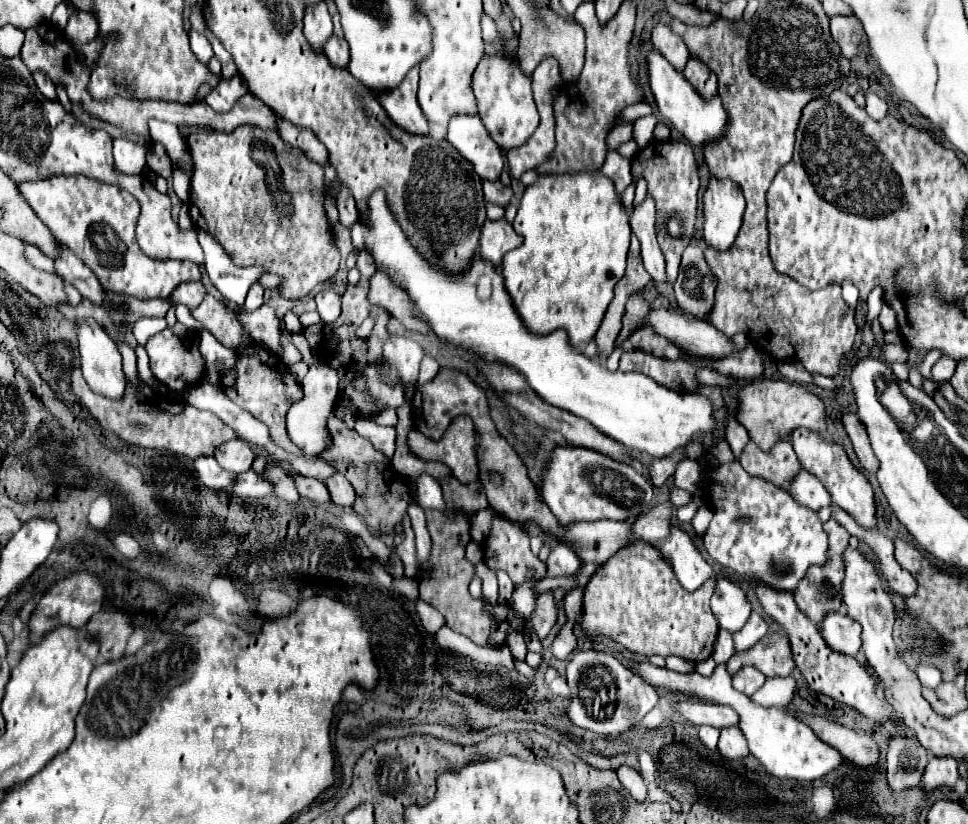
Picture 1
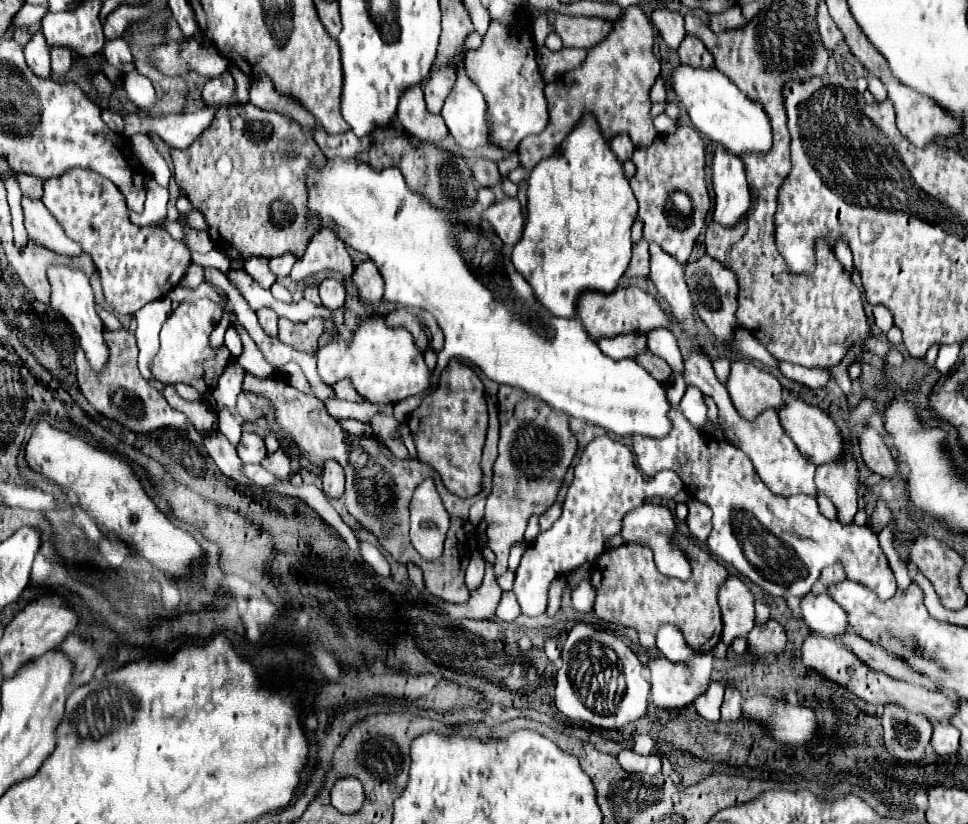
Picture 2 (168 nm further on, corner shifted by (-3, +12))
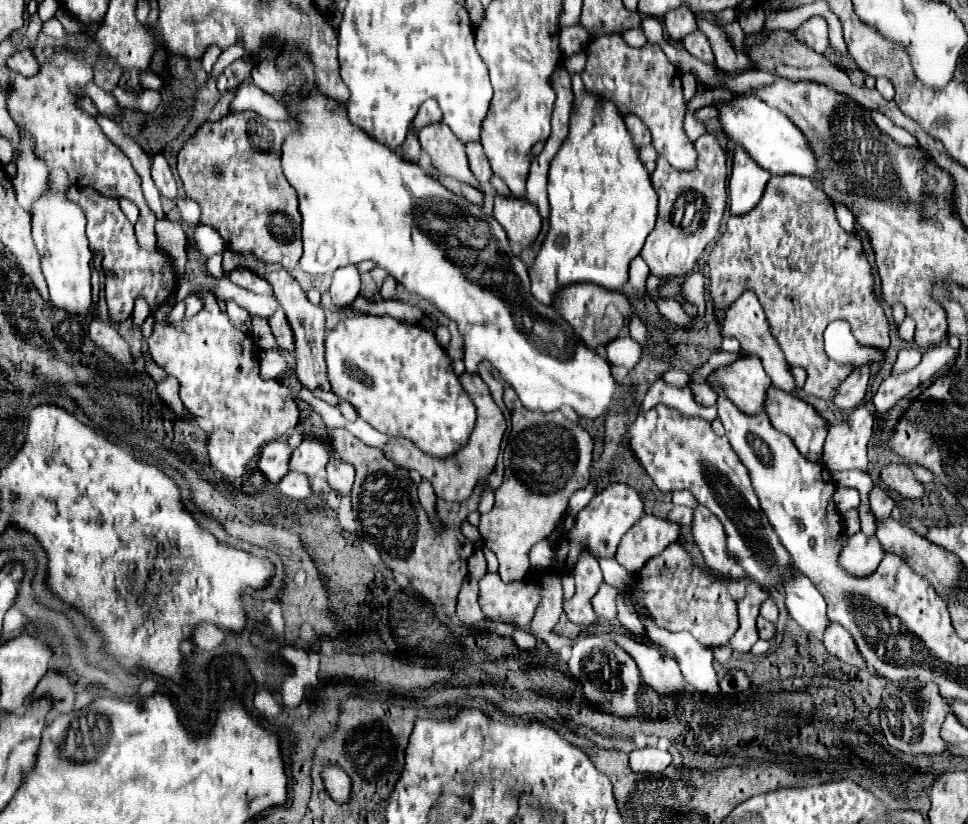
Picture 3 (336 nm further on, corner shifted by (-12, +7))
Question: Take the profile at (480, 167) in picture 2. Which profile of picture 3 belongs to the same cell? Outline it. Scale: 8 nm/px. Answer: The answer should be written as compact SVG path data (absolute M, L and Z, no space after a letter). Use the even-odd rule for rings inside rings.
M470 141L466 143L466 155L468 155L468 161L470 161L470 169L472 173L476 175L476 179L480 183L488 183L490 177L492 177L492 169L490 169L490 163L484 155L484 149L478 141Z

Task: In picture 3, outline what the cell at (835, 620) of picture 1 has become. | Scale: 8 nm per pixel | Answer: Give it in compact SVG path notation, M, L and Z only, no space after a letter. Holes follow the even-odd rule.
M794 573L788 581L782 583L788 615L808 633L824 633L828 625L826 601L812 581L800 573Z

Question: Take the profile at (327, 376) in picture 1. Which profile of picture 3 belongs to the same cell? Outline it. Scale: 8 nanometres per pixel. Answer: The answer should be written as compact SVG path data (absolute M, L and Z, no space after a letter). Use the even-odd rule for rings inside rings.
M356 315L356 317L346 317L342 319L332 331L328 331L326 335L326 341L324 341L324 347L326 347L326 369L328 369L328 381L332 385L332 391L352 403L358 411L358 415L362 415L362 419L366 423L370 423L376 431L388 435L388 437L404 437L408 441L414 441L414 445L432 455L432 457L450 457L454 455L458 449L462 449L474 429L474 423L476 423L476 407L472 403L472 399L468 397L468 393L464 391L464 387L460 385L460 381L456 381L456 373L454 373L454 367L452 367L452 359L444 353L444 349L440 347L440 343L436 341L436 335L434 331L424 325L424 323L408 323L408 321L400 321L400 319L394 319L390 315Z

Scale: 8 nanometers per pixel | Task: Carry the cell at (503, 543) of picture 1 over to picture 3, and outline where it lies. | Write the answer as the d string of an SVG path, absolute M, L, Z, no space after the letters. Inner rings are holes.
M512 387L504 391L504 405L512 415L512 431L504 449L504 481L496 489L492 511L480 515L478 531L498 557L500 577L510 583L530 571L528 553L532 545L548 539L558 529L572 493L588 485L592 437L562 413L524 409Z

